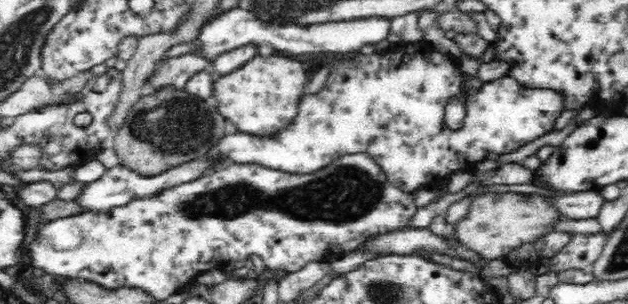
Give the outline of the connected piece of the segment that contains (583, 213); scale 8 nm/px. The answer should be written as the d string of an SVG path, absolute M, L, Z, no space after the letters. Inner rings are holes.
M591 190L551 196L545 200L550 202L550 206L559 213L559 216L571 220L597 218L601 206L606 202L598 191Z

